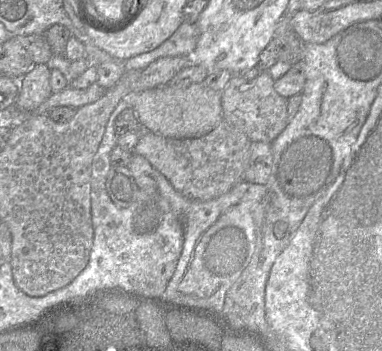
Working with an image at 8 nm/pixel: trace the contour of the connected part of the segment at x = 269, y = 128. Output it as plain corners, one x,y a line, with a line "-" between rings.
267,71
251,80
242,76
230,79
222,92
223,120
243,132
252,142
272,143
289,123
287,99
274,89
275,80

